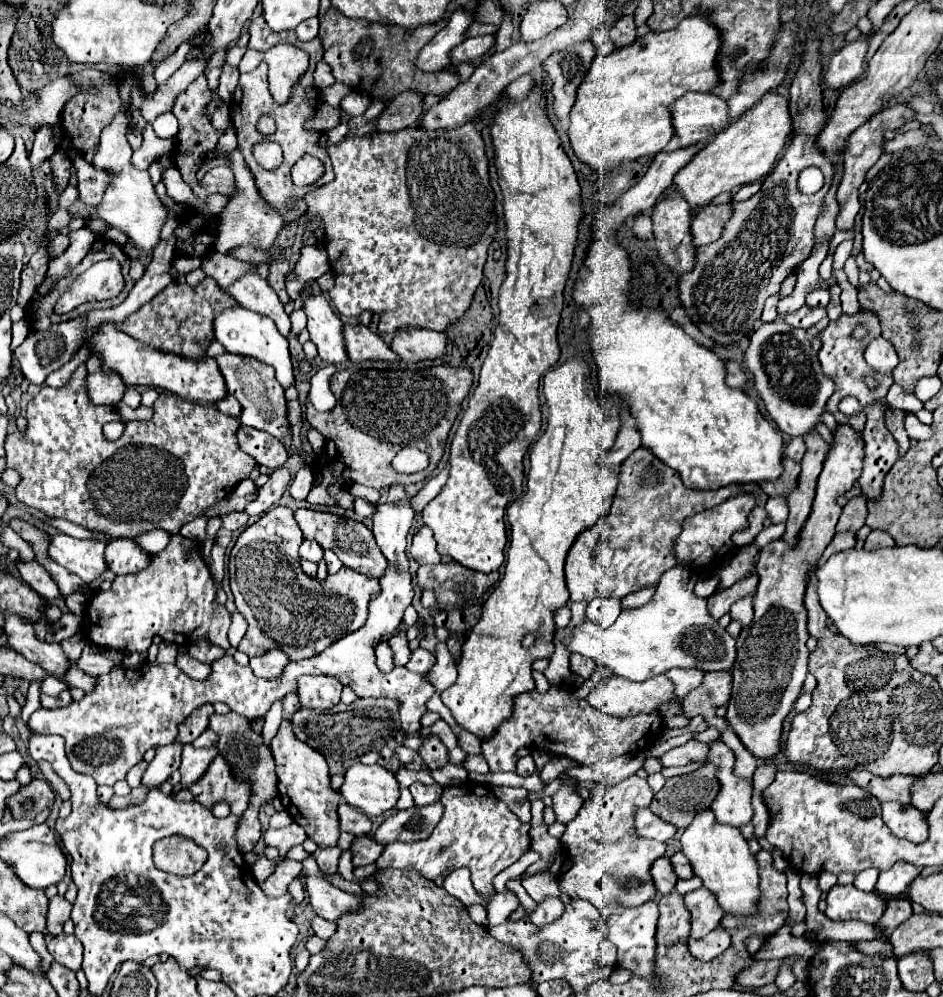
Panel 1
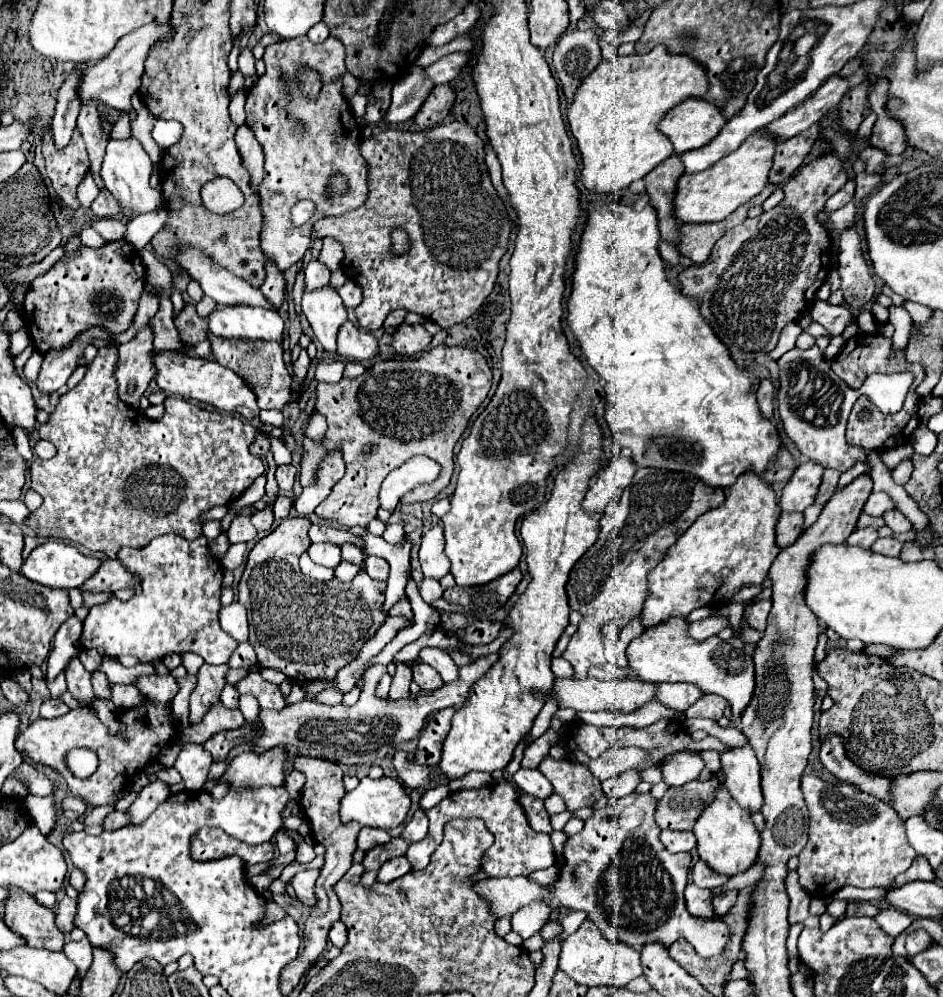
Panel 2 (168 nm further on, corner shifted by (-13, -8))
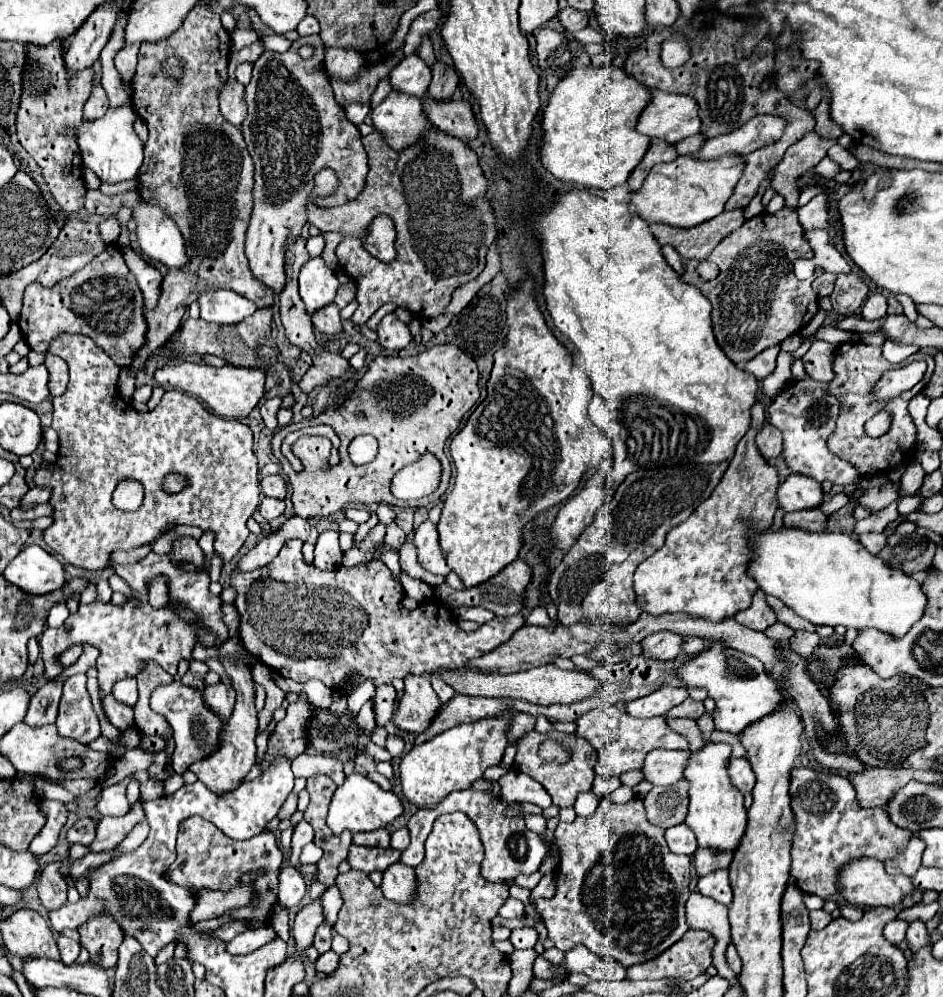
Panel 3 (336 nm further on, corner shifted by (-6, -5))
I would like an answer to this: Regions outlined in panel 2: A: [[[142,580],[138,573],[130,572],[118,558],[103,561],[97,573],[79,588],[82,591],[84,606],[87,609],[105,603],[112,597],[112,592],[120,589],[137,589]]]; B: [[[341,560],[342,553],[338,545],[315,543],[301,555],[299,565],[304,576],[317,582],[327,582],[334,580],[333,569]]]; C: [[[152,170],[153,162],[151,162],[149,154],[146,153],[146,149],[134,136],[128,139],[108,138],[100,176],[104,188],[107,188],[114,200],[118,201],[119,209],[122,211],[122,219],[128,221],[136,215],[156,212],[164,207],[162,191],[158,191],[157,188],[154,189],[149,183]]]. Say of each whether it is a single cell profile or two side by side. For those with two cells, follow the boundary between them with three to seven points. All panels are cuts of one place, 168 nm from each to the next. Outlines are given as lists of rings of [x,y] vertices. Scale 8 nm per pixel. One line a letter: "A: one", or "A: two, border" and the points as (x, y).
A: two, border (82, 591), (84, 589), (92, 589), (94, 591), (111, 592)
B: two, border (308, 552), (308, 556), (314, 562), (327, 566), (332, 570)
C: one

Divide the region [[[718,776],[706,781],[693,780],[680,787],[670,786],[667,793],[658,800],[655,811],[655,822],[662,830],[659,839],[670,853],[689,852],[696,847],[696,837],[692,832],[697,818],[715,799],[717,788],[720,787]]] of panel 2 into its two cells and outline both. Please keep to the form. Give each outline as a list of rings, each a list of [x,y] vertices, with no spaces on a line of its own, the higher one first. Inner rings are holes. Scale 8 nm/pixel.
[[[718,776],[706,781],[693,780],[680,787],[670,786],[658,800],[655,822],[661,830],[692,831],[701,812],[715,799],[720,787]]]
[[[662,830],[659,839],[670,853],[689,852],[697,843],[692,831]]]

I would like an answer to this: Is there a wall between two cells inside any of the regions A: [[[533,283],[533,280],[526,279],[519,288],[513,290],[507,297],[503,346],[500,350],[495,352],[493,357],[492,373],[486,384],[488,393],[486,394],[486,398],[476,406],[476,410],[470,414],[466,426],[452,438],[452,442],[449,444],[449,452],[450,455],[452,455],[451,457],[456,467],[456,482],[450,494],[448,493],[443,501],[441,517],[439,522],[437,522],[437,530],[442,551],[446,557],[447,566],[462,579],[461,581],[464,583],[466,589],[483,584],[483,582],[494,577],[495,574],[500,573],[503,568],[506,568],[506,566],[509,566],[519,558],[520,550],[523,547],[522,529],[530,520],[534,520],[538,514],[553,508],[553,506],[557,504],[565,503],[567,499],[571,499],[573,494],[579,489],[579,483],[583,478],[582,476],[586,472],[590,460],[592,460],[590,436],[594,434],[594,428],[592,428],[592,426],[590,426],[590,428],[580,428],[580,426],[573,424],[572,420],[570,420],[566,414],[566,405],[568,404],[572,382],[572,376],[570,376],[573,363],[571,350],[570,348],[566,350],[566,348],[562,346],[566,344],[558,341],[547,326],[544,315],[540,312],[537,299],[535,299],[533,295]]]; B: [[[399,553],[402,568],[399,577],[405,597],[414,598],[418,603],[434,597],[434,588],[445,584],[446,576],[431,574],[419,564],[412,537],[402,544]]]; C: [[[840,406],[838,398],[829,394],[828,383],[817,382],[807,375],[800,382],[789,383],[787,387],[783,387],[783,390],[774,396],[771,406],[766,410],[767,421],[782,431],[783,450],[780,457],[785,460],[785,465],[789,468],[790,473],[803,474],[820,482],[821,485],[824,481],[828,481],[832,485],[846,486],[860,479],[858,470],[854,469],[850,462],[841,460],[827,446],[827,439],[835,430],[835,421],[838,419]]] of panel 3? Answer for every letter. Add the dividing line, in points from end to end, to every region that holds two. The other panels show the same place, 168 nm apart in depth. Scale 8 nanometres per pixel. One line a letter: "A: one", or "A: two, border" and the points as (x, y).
A: one
B: two, border (402, 569), (412, 577), (424, 581), (433, 588)
C: one

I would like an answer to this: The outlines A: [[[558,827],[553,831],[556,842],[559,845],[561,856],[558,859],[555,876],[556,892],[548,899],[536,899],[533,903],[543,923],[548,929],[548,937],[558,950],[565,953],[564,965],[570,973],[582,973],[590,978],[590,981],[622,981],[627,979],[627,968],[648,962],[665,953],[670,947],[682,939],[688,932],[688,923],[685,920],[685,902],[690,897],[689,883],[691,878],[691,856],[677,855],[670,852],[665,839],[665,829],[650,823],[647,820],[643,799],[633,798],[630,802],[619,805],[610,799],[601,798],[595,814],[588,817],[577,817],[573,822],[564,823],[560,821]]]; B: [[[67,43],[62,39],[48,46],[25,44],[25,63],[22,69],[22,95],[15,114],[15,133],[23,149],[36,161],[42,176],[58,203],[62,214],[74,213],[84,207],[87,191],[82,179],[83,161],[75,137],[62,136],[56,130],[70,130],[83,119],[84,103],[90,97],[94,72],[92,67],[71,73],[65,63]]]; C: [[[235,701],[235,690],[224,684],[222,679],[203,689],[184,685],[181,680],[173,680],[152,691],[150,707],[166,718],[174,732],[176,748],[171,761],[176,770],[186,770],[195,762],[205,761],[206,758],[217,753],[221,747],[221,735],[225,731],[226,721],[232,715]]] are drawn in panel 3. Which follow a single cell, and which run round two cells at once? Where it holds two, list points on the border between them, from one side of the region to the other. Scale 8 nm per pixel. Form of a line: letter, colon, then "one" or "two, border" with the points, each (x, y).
A: two, border (564, 952), (575, 945), (582, 944), (603, 960), (611, 963), (618, 962), (626, 969)
B: one
C: two, border (203, 689), (204, 700), (225, 721)

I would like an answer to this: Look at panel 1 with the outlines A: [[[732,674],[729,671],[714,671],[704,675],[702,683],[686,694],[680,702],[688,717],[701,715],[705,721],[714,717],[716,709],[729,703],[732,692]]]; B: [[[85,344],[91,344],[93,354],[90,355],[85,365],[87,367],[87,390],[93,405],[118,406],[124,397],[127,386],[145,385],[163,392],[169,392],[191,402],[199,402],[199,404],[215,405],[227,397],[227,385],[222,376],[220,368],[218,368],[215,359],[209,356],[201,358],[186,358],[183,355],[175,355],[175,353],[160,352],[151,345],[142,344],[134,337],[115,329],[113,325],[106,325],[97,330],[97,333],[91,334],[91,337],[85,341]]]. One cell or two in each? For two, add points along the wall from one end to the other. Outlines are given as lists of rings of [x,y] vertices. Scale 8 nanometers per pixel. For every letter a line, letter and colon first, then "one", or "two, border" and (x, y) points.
A: one
B: two, border (93, 354), (98, 354), (101, 358), (101, 366), (106, 371), (114, 371), (126, 386)

